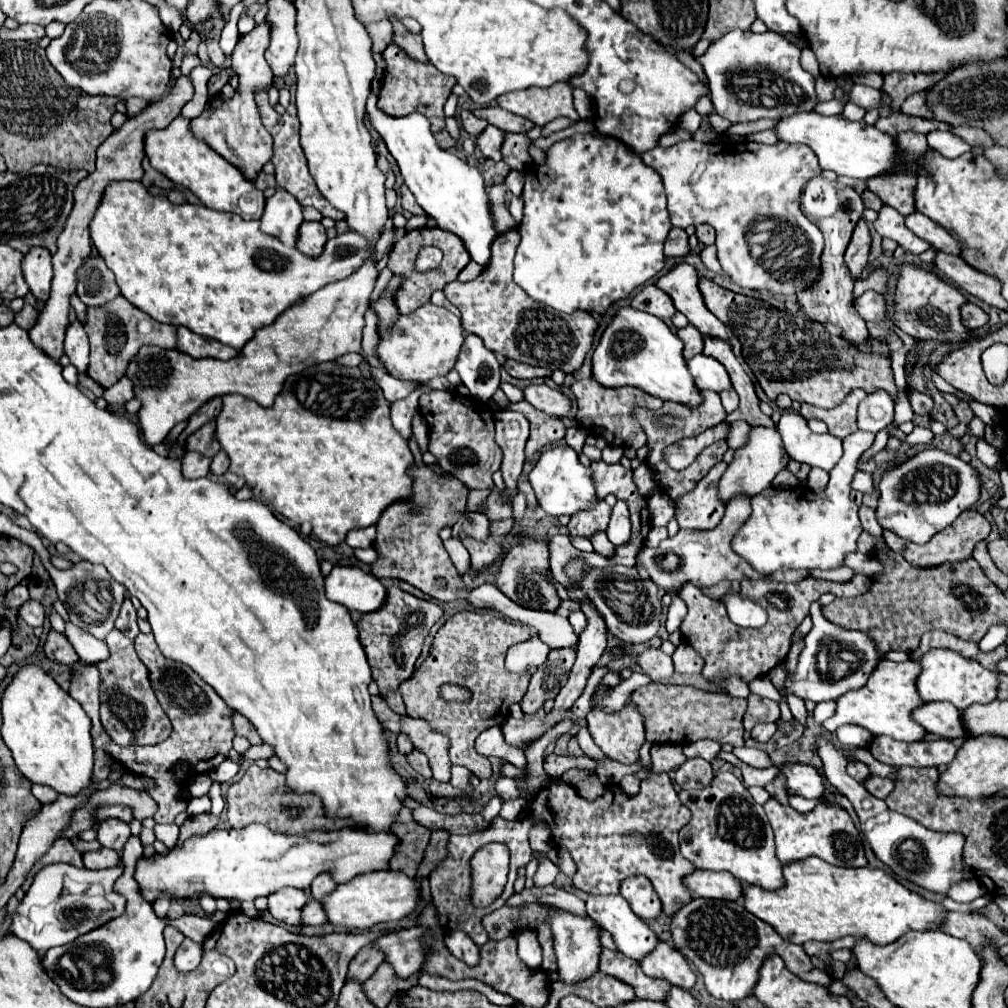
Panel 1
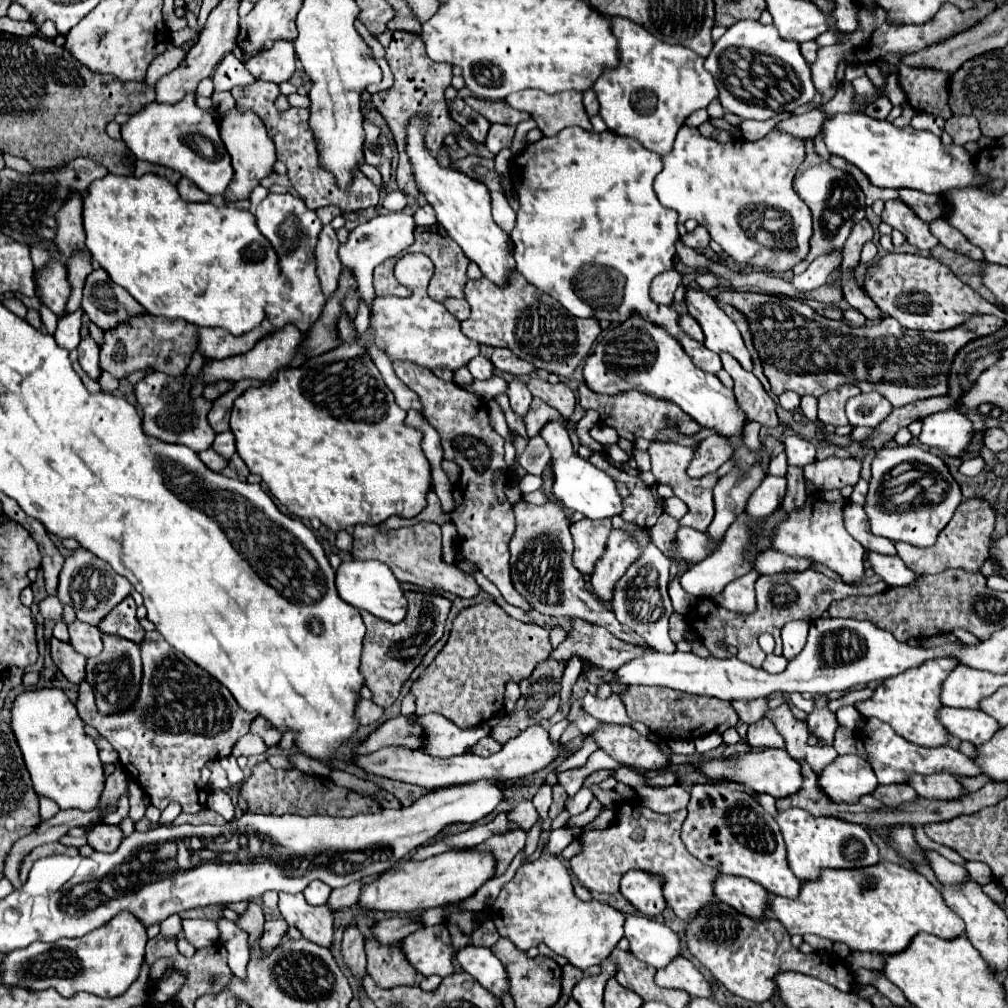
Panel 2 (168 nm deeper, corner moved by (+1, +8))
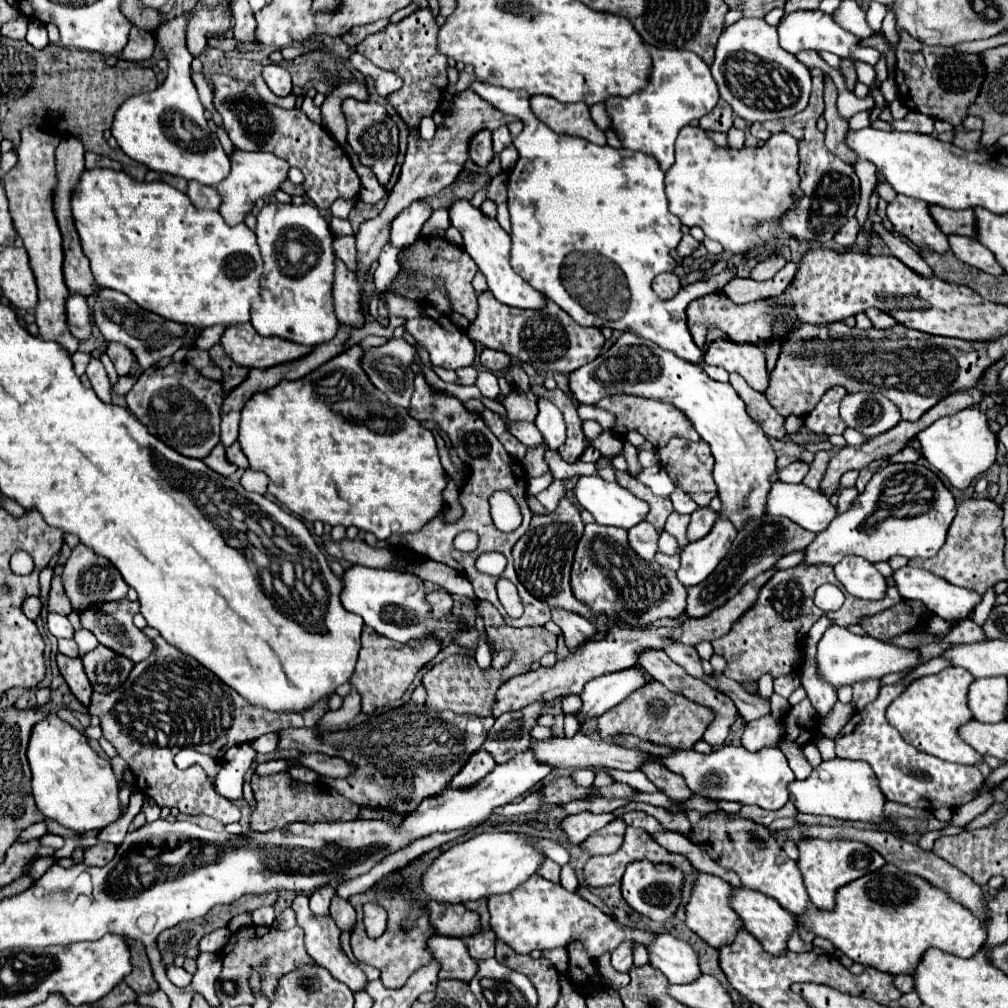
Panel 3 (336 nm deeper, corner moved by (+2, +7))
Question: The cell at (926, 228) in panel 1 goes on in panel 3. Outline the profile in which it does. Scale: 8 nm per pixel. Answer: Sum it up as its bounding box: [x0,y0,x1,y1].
[947,236,1003,276]

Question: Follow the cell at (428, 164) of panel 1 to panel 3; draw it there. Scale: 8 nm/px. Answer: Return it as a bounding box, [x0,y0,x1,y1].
[449,200,545,308]

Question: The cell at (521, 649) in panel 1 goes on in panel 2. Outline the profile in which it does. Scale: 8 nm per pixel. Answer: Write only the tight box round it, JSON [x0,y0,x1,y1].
[550,619,652,671]

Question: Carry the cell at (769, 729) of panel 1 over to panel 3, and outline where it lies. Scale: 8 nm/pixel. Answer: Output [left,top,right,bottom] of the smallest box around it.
[741,714,783,752]

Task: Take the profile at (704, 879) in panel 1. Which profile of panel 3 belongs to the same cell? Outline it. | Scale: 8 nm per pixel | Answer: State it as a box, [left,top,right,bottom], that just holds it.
[731,886,795,954]

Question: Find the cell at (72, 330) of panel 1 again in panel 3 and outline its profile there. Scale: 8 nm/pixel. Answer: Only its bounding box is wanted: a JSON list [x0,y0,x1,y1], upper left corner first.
[85,356,111,402]

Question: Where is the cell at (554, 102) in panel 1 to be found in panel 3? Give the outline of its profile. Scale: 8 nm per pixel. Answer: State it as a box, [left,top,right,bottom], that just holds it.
[529,94,605,146]

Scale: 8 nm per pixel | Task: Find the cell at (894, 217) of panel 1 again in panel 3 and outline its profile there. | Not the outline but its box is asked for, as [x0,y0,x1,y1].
[887,194,949,252]

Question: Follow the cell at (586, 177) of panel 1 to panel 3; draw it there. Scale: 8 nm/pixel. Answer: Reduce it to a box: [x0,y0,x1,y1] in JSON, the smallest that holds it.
[469,80,733,364]

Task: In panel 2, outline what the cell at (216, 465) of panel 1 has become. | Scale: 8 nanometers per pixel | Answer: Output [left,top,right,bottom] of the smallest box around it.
[212,431,236,459]

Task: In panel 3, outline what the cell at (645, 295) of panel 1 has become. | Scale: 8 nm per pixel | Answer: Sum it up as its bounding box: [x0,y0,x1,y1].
[653,272,681,300]

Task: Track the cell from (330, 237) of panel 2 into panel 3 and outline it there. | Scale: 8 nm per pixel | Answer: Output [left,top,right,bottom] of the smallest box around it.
[333,258,365,328]

